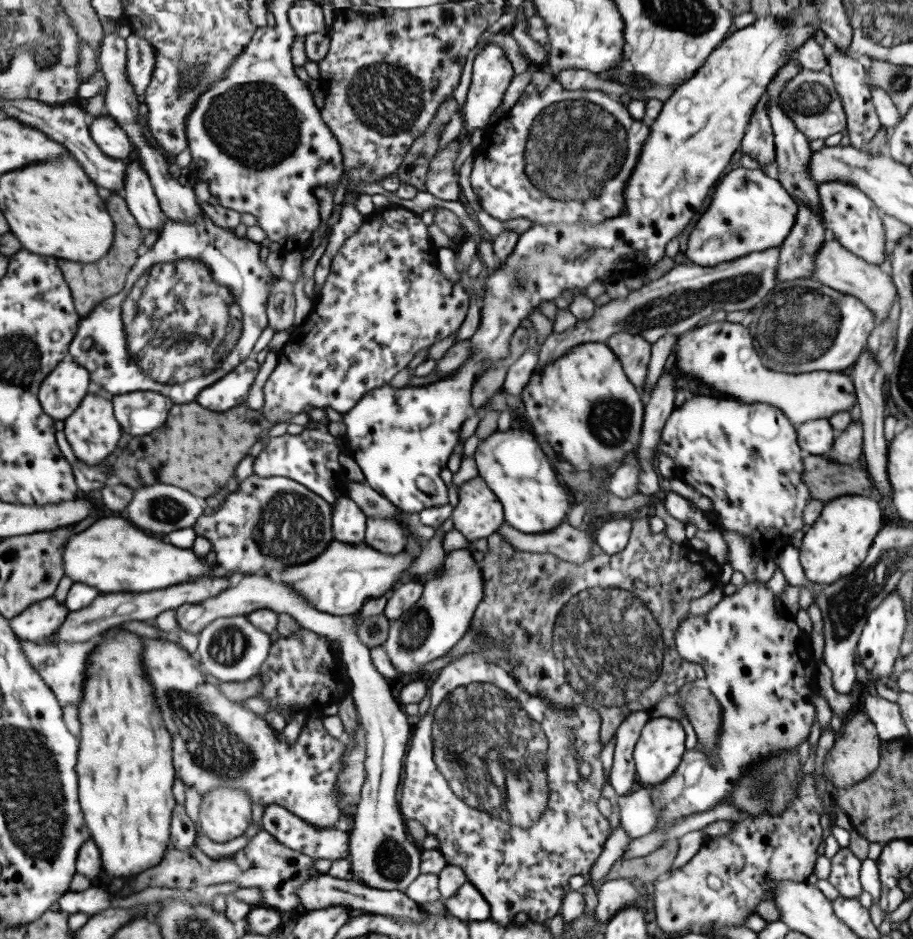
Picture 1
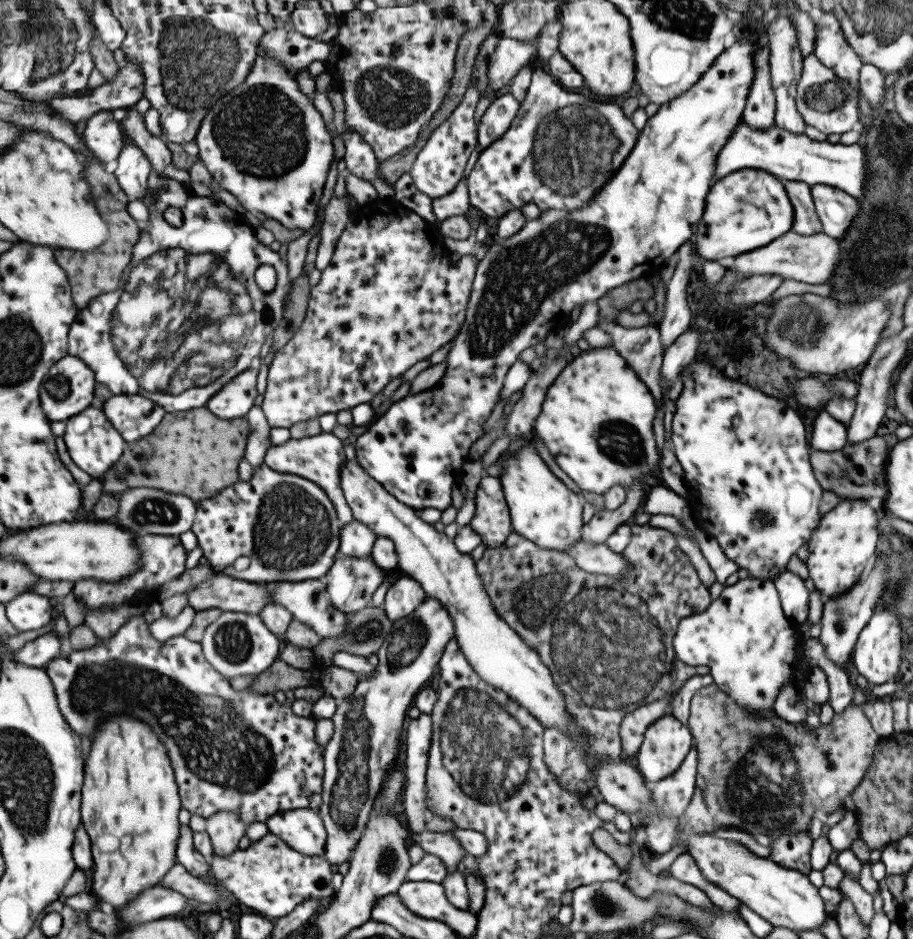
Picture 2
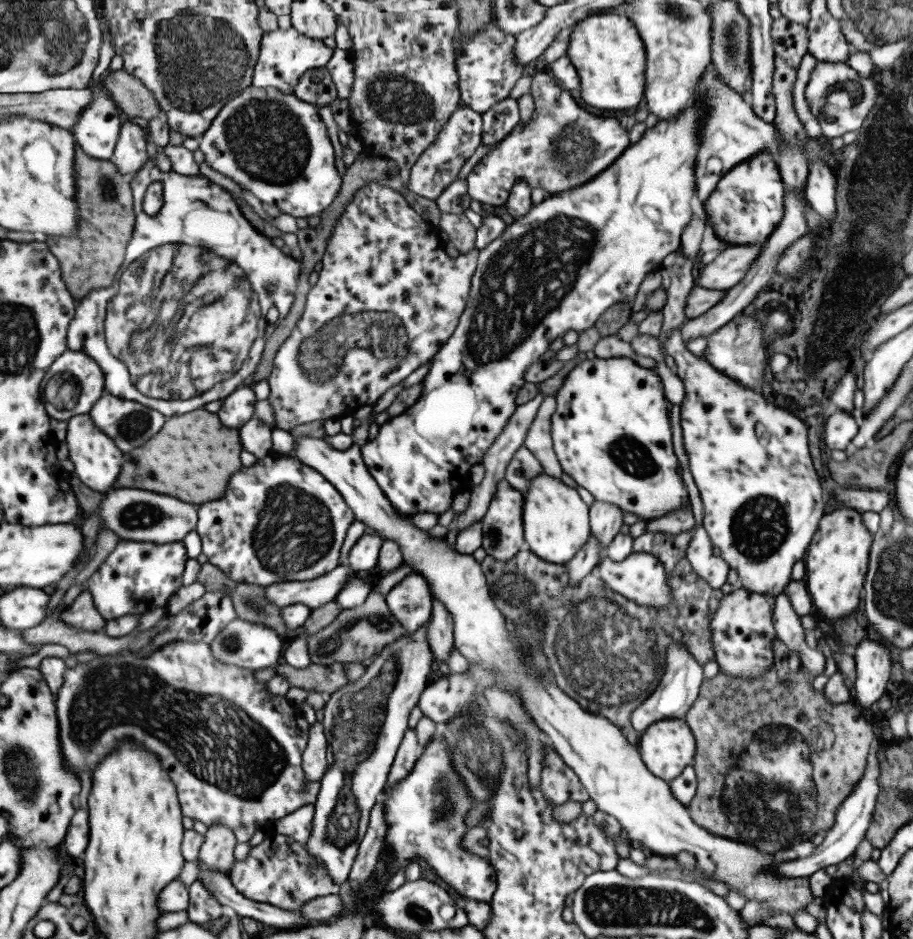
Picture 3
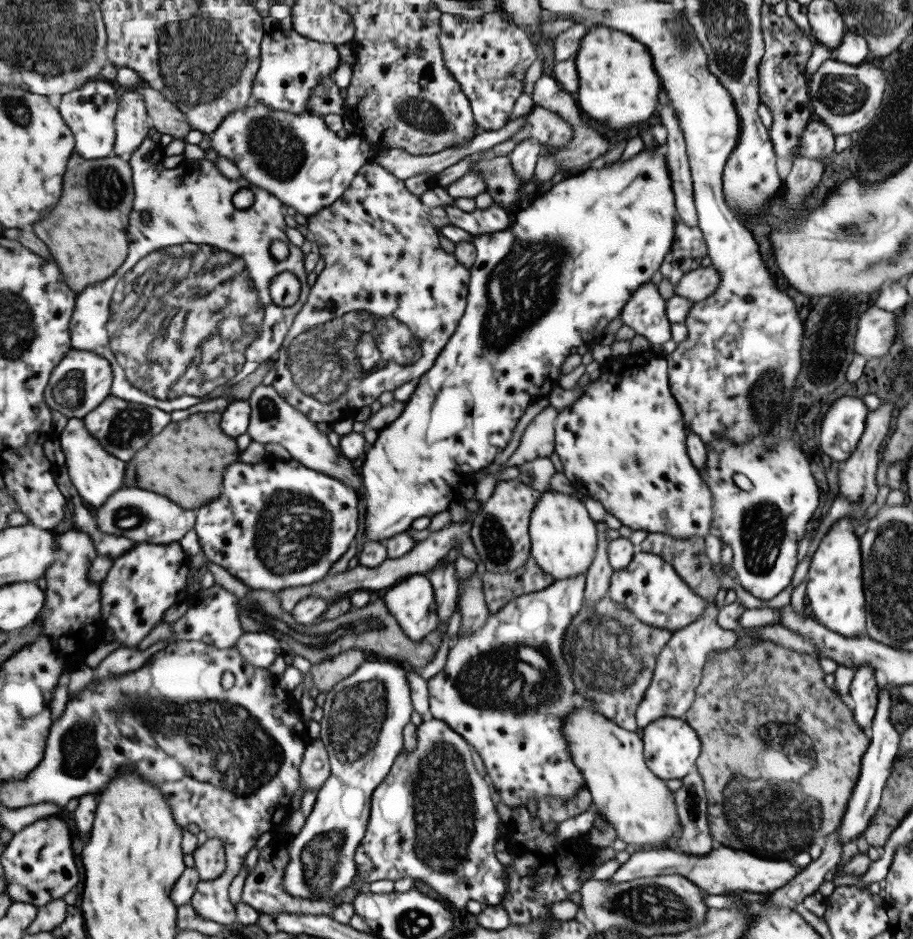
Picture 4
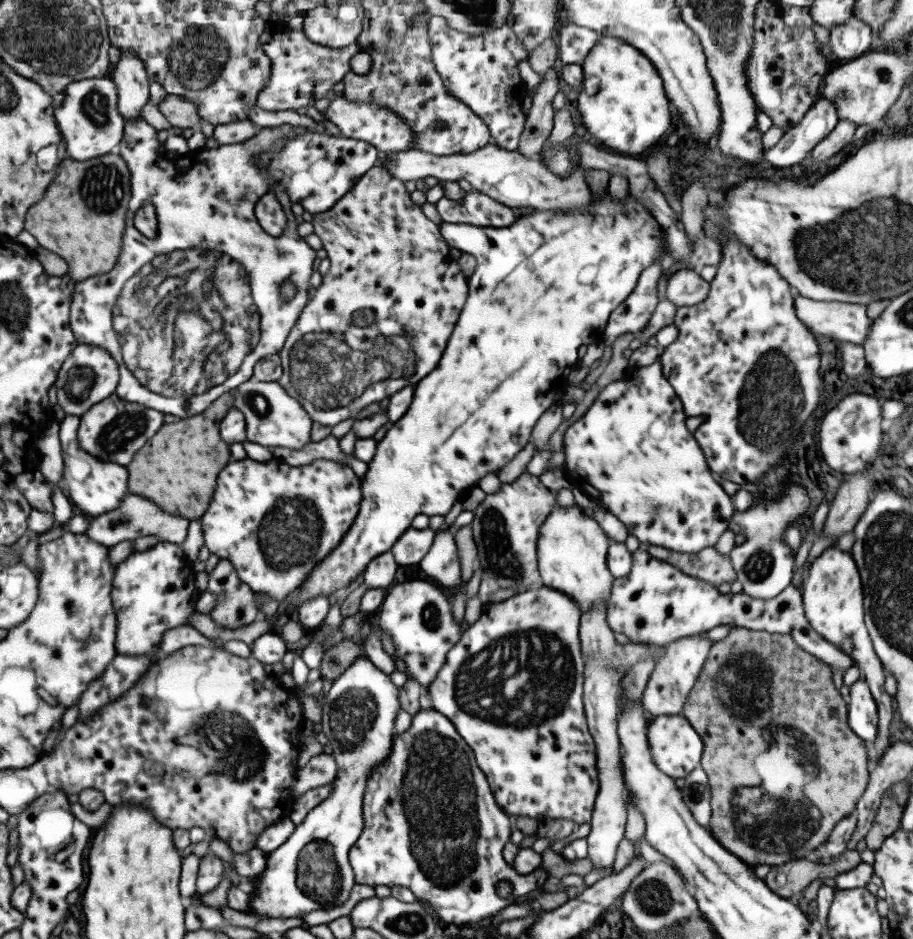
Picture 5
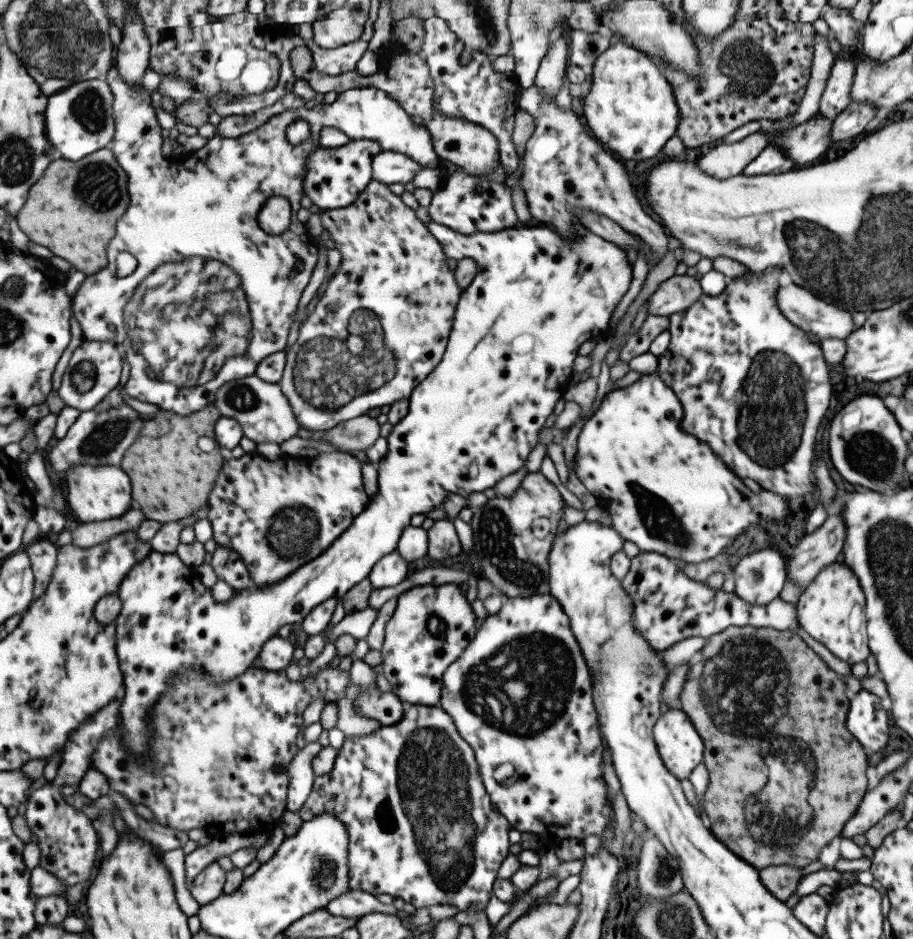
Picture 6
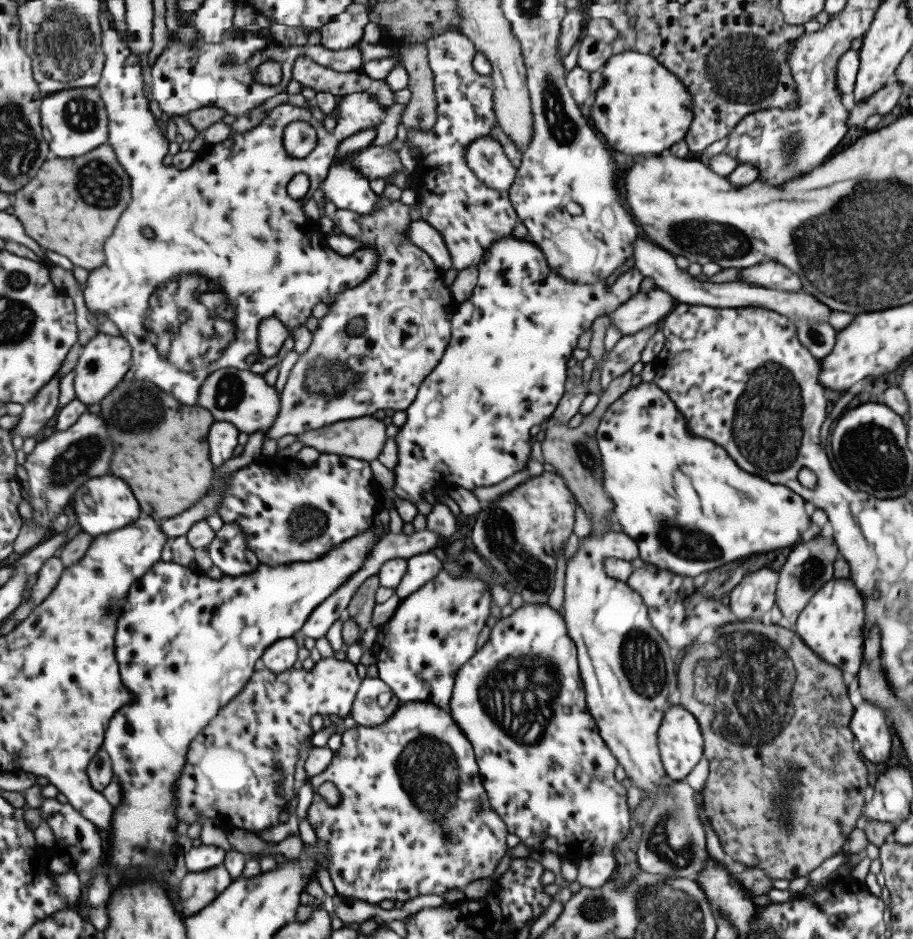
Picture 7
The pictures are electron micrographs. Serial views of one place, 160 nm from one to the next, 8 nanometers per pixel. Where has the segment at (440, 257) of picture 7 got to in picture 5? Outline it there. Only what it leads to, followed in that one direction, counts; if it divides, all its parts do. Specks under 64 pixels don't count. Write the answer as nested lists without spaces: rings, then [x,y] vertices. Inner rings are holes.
[[[608,191],[601,194],[601,198],[591,195],[589,207],[591,207],[589,213],[534,210],[531,214],[515,219],[513,224],[499,228],[440,223],[438,226],[440,235],[448,246],[456,248],[461,253],[471,254],[475,258],[473,274],[466,279],[467,296],[458,319],[455,321],[451,336],[449,336],[444,346],[437,366],[414,385],[413,398],[407,412],[386,430],[380,441],[376,442],[374,455],[367,463],[367,470],[360,480],[361,500],[353,524],[343,535],[339,544],[329,553],[329,556],[325,556],[323,562],[315,566],[314,570],[307,575],[303,584],[296,588],[301,590],[299,597],[297,597],[297,604],[293,607],[289,604],[287,598],[281,602],[277,614],[285,614],[293,618],[302,602],[318,596],[327,597],[331,592],[346,587],[358,574],[363,572],[365,565],[371,559],[386,553],[394,545],[397,537],[401,536],[401,533],[410,527],[411,520],[417,514],[425,514],[428,517],[435,516],[435,514],[445,516],[453,504],[463,499],[467,491],[477,486],[481,477],[490,472],[496,475],[497,471],[525,446],[539,415],[543,414],[547,408],[551,408],[554,403],[559,403],[565,388],[568,386],[567,374],[576,370],[578,359],[575,353],[577,348],[583,346],[583,344],[587,346],[603,342],[604,328],[610,312],[615,310],[615,307],[627,298],[627,295],[635,288],[638,277],[644,273],[649,265],[653,265],[653,261],[659,259],[660,254],[662,254],[662,240],[664,240],[662,229],[649,214],[649,211],[645,210],[631,194],[625,196],[621,204],[615,202],[609,196]],[[172,542],[156,544],[146,551],[131,552],[131,554],[116,566],[112,598],[115,611],[118,614],[119,626],[117,634],[117,651],[119,654],[142,657],[147,655],[152,658],[152,664],[158,661],[159,644],[165,631],[178,626],[191,626],[189,617],[195,610],[194,595],[187,586],[187,577],[191,574],[191,560],[185,554],[182,545]]]

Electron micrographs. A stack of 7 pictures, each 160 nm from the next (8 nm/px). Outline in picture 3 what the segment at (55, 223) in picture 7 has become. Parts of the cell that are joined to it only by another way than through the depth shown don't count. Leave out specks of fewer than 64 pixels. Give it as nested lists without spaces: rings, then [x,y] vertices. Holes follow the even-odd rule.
[[[77,146],[76,152],[75,171],[76,178],[79,178],[77,204],[81,210],[80,224],[83,224],[83,230],[80,230],[78,236],[59,238],[51,235],[44,239],[60,261],[66,285],[74,297],[81,300],[97,288],[107,289],[115,284],[134,237],[136,212],[131,177],[121,174],[111,160],[91,158],[81,146]],[[91,226],[95,230],[91,230]]]

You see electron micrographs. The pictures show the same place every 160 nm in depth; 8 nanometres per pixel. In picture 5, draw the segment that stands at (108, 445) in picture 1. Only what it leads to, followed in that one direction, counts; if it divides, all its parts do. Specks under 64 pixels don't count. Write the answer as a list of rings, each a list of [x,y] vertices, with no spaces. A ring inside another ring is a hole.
[[[74,414],[66,415],[61,420],[60,439],[65,463],[63,482],[72,502],[79,506],[85,516],[94,518],[115,510],[121,504],[121,500],[131,493],[130,471],[126,466],[104,461],[86,451],[78,435],[81,424],[82,417]]]

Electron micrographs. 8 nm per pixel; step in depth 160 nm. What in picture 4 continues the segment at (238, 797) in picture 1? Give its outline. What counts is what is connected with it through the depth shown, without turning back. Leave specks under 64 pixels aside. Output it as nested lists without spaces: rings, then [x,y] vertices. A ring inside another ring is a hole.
[[[208,838],[192,852],[198,877],[201,882],[209,882],[225,872],[226,855],[220,838]]]

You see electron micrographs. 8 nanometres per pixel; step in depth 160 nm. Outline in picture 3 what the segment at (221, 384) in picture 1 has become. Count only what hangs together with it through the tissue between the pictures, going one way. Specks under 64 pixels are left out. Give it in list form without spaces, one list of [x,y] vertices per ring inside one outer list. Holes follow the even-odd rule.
[[[239,386],[222,400],[217,414],[223,418],[223,426],[239,428],[254,415],[256,398],[250,386]]]

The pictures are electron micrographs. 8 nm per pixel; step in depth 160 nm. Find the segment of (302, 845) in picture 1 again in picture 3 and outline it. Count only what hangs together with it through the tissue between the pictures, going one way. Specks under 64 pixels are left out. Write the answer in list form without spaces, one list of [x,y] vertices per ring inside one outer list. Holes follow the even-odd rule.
[[[304,804],[297,810],[290,812],[283,818],[278,818],[271,826],[271,830],[292,838],[295,842],[307,842],[312,829],[312,818],[314,815],[314,806]]]

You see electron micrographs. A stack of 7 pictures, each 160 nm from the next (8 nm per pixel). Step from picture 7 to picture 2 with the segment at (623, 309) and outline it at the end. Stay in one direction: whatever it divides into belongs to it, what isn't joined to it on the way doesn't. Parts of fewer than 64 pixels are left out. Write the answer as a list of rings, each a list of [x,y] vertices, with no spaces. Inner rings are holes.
[[[789,230],[765,246],[735,256],[733,266],[731,265],[729,270],[737,272],[745,278],[773,274],[773,276],[779,276],[783,281],[826,284],[835,272],[837,263],[839,263],[838,239],[831,238],[822,232],[803,236]]]

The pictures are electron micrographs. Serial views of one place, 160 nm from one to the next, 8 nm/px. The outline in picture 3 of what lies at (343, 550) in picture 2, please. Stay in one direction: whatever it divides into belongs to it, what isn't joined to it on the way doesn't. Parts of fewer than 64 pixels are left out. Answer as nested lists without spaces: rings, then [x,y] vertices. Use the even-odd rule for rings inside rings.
[[[373,533],[361,534],[349,549],[346,564],[359,572],[374,569],[382,541],[380,537]]]

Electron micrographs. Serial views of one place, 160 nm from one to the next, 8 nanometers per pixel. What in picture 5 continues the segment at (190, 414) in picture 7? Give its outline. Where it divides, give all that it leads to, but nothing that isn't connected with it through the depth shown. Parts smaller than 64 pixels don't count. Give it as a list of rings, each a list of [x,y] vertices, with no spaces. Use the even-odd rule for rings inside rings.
[[[233,390],[218,396],[201,414],[163,426],[151,442],[126,467],[130,474],[130,492],[151,498],[161,509],[185,518],[201,516],[209,508],[217,476],[229,464],[229,444],[223,444],[217,434],[217,422],[231,410]],[[217,450],[217,452],[211,452]]]

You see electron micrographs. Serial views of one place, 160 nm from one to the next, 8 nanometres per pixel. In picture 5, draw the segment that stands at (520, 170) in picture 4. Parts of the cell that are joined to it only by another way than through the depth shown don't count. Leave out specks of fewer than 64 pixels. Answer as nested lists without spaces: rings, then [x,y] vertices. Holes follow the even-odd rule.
[[[551,69],[540,75],[542,81],[531,94],[532,101],[524,118],[524,126],[520,135],[516,152],[525,159],[538,158],[543,143],[548,140],[552,130],[551,99],[557,91],[559,80],[557,70]]]

